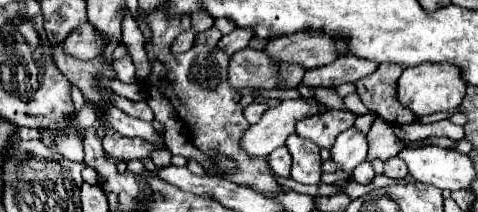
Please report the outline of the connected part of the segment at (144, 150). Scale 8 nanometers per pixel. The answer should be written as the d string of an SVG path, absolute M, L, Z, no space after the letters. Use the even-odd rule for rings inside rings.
M108 130L104 140L104 150L114 156L116 160L144 160L144 158L150 158L154 150L162 150L164 144L150 144L148 140L138 140L138 138L126 138L126 136L120 136L118 132L114 130Z

